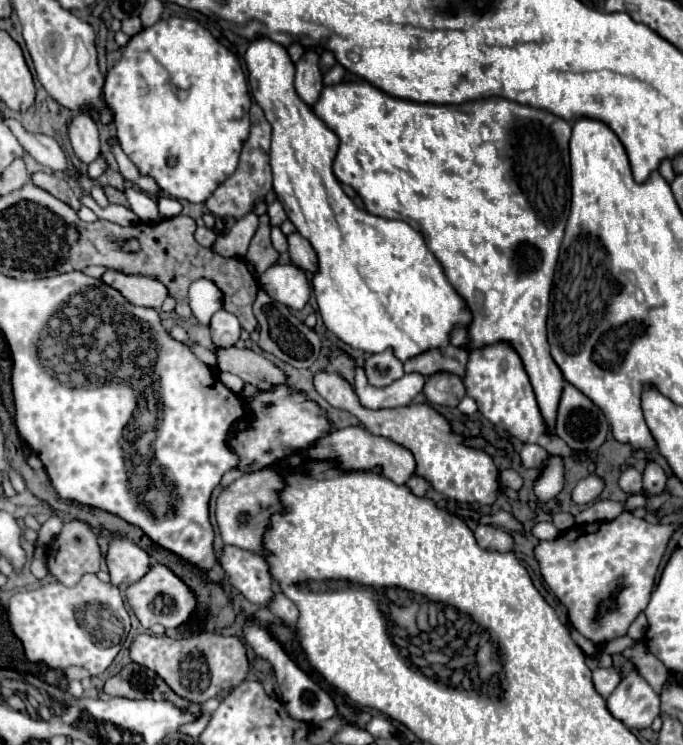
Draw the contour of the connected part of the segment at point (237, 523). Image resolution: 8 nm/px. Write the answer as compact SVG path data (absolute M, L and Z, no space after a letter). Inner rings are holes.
M266 468L250 476L240 476L228 488L224 488L216 498L216 522L224 544L232 544L264 556L262 534L270 524L270 516L280 510L278 494L282 488L284 480L274 468Z

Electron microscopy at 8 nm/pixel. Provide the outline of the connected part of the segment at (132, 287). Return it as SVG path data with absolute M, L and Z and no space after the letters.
M108 270L102 280L110 286L114 286L122 296L136 304L136 306L148 306L148 308L160 308L162 302L168 296L168 290L162 282L148 278L148 276L138 276L138 274L124 274L124 272L114 272Z

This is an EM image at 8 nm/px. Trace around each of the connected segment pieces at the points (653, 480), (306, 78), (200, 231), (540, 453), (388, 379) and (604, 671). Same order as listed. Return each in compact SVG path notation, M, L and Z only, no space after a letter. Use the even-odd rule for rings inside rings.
M648 462L642 478L642 486L648 496L658 496L666 490L666 474L656 462Z
M308 48L302 58L296 62L296 92L306 104L316 104L320 92L322 92L322 72L318 66L318 52L314 48Z
M198 226L196 232L194 232L194 238L196 238L196 242L202 244L202 246L212 246L212 242L216 240L216 234L214 234L212 230L208 230L206 226Z
M524 444L520 450L520 460L524 468L540 468L546 458L548 458L548 452L538 444Z
M382 352L382 354L374 354L366 360L364 364L364 370L366 370L366 376L368 376L368 382L372 386L388 386L392 384L394 380L402 378L404 376L404 370L402 370L402 362L390 352Z
M594 668L592 682L594 682L596 692L602 698L608 698L614 692L614 688L620 684L620 674L616 668Z

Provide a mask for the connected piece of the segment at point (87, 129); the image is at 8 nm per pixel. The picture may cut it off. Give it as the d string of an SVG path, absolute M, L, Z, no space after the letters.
M78 112L70 124L68 124L68 134L72 148L76 156L84 162L90 164L94 158L100 156L100 138L98 138L98 128L94 118L88 112Z

